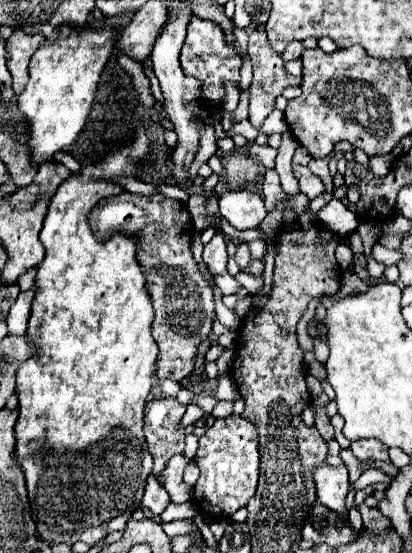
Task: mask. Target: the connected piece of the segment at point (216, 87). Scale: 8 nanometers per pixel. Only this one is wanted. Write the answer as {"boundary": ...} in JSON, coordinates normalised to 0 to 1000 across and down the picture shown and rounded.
{"boundary":[[[471,29],[461,36],[456,61],[451,61],[451,72],[447,72],[447,83],[437,94],[437,116],[442,116],[447,137],[466,137],[490,148],[485,181],[495,181],[500,192],[529,192],[539,184],[539,177],[549,170],[544,148],[553,148],[553,145],[568,145],[573,152],[583,148],[587,108],[568,94],[568,87],[553,83],[544,54],[515,36],[485,36],[481,29]]]}

